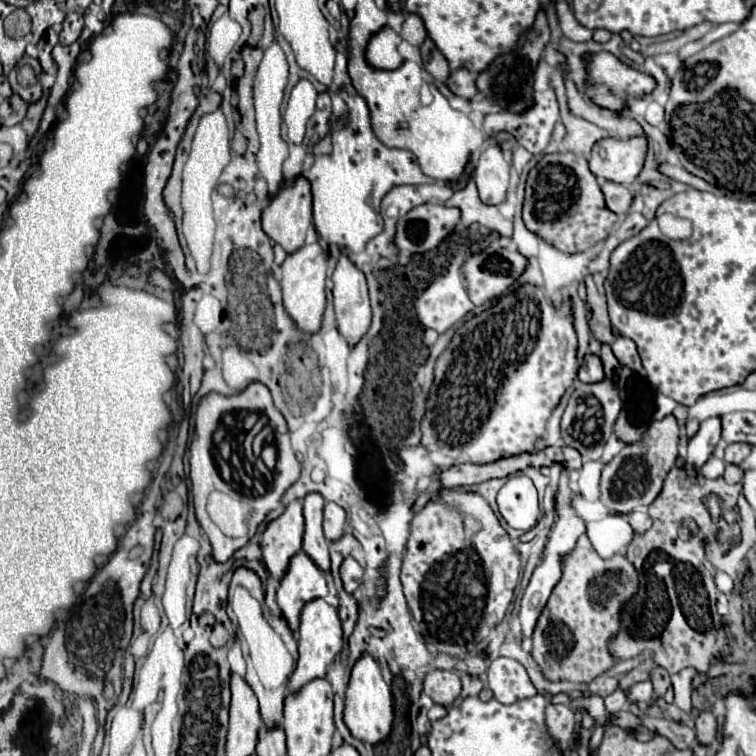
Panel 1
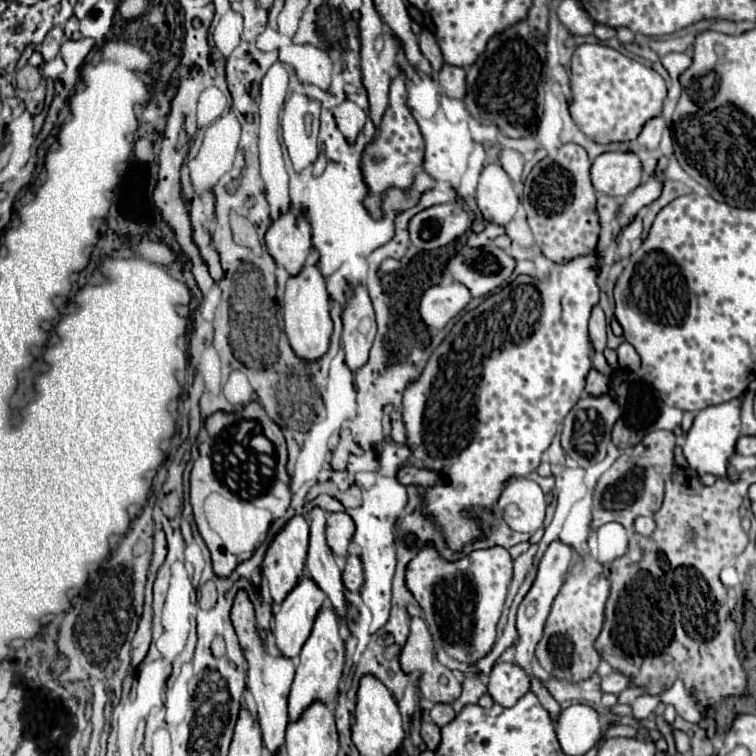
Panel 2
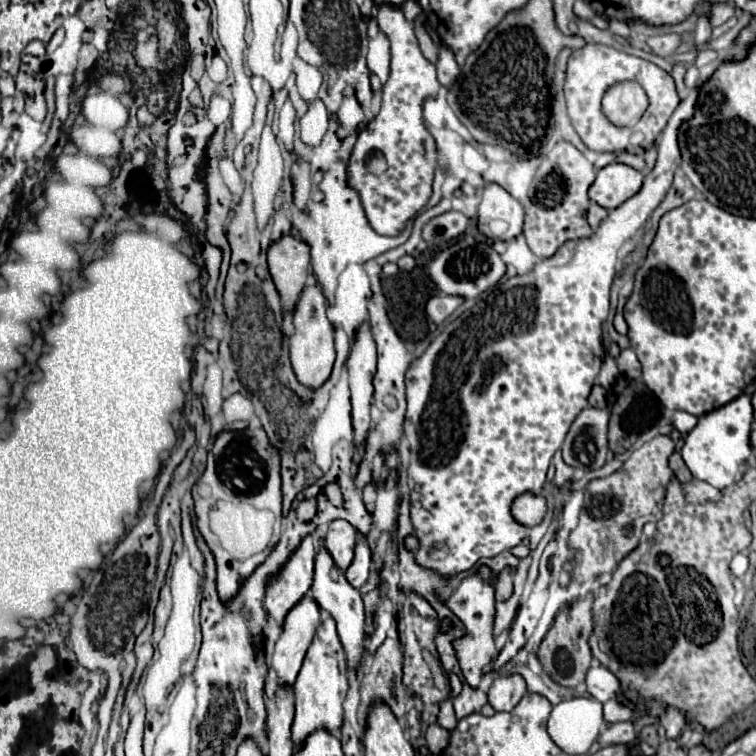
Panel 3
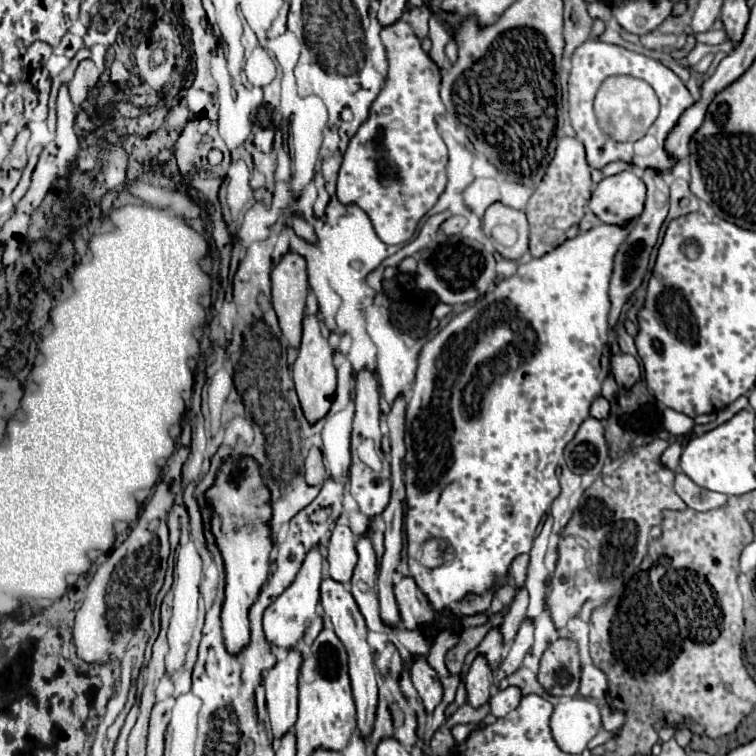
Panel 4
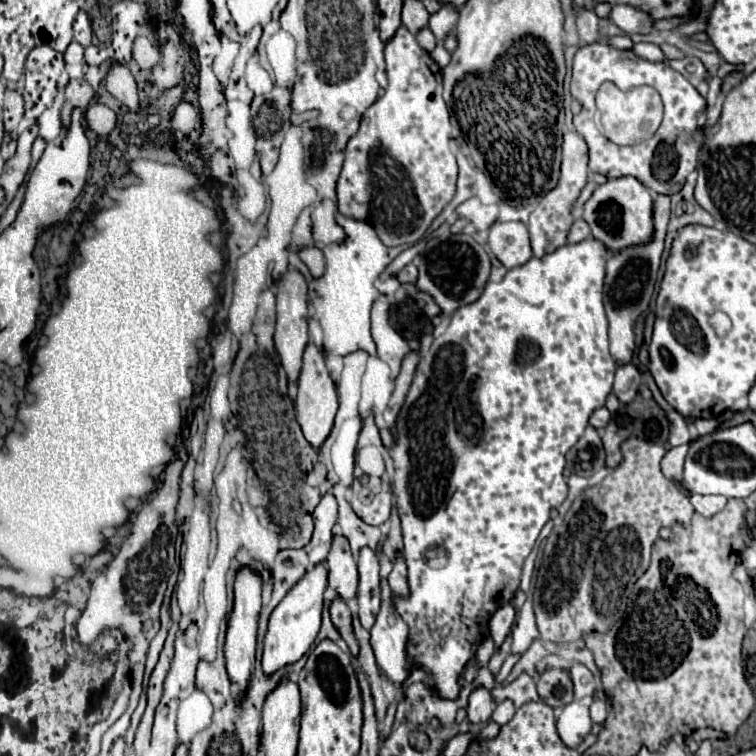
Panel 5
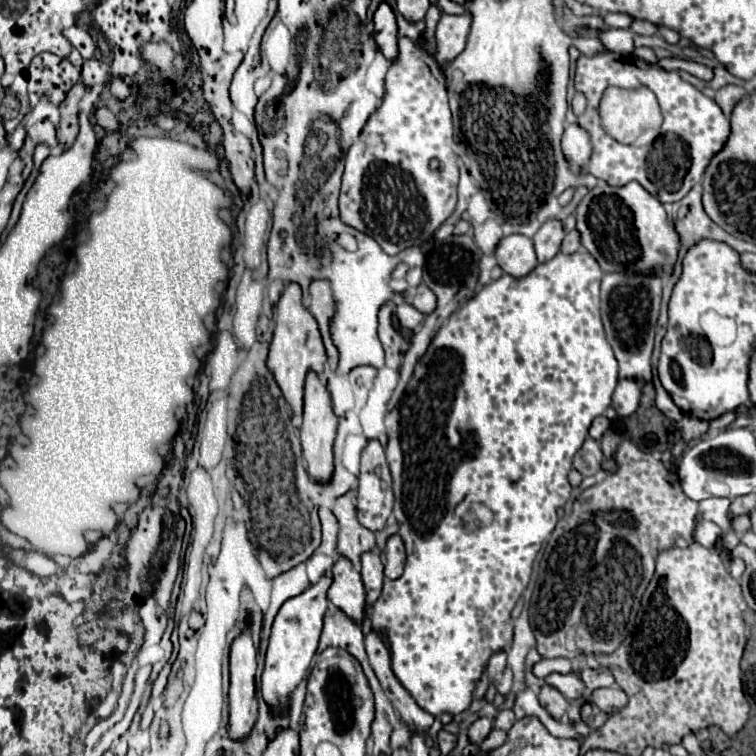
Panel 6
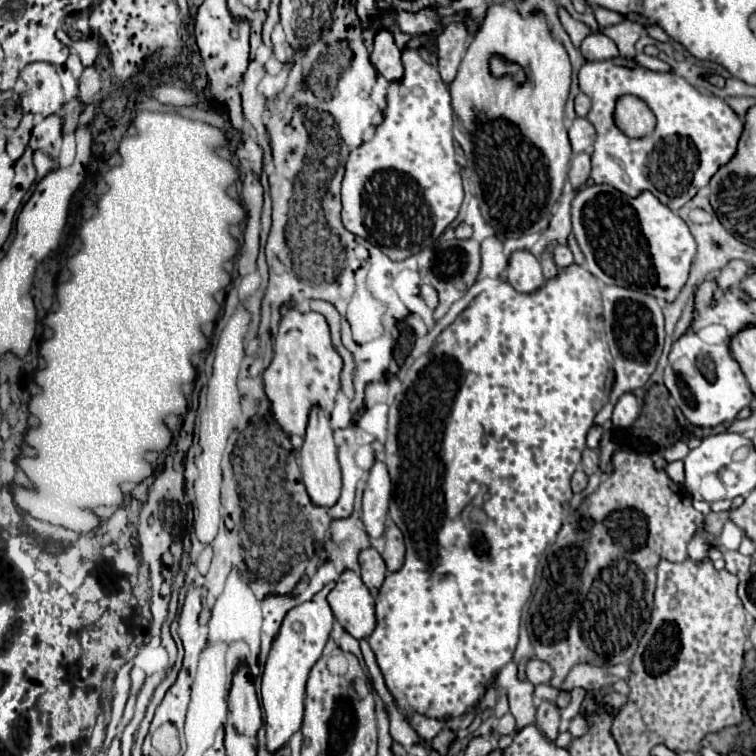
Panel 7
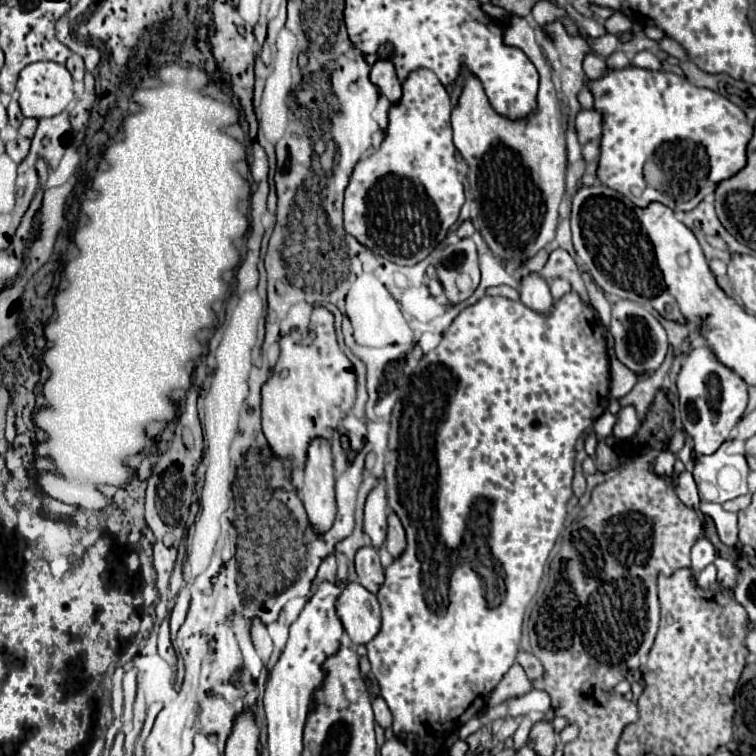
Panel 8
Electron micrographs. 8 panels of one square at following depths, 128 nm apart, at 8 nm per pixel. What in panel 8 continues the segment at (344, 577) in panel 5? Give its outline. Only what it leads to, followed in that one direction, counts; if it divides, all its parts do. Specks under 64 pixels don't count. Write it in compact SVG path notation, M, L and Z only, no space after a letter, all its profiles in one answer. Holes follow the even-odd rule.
M350 582L344 586L336 612L354 644L368 644L376 632L380 632L380 604L376 596L360 584Z

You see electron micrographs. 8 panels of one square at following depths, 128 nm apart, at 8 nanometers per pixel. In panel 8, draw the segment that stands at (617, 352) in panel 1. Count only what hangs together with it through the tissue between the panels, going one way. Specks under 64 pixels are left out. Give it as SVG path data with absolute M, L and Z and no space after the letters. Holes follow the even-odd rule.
M628 406L628 408L622 408L622 410L618 412L612 434L614 434L618 440L628 440L628 438L632 438L632 436L636 434L638 428L640 428L640 420L638 420L634 408Z

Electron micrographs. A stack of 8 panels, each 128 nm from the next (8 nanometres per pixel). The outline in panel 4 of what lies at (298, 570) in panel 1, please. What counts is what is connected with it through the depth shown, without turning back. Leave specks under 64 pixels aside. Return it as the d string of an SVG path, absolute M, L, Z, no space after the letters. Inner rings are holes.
M290 650L288 658L278 662L264 676L270 732L274 740L280 740L296 726L300 664L302 664L302 654L298 650Z

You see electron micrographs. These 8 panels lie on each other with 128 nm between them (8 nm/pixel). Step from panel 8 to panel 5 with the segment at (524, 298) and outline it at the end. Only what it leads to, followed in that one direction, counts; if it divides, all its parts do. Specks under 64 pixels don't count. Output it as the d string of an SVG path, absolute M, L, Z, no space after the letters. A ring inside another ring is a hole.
M496 222L490 228L488 244L508 270L526 264L532 258L528 228L522 222Z

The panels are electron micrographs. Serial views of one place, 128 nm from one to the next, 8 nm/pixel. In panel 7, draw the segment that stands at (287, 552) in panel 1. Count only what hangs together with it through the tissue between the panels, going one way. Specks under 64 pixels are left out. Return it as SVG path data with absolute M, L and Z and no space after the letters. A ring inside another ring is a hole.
M334 582L326 584L310 602L304 602L286 614L282 628L272 644L270 656L266 660L266 666L262 672L262 706L264 706L264 716L266 716L264 718L266 720L266 748L270 754L276 754L280 748L284 748L302 726L308 672L316 664L316 660L322 656L322 650L332 634L334 616L326 600L332 588L334 588Z

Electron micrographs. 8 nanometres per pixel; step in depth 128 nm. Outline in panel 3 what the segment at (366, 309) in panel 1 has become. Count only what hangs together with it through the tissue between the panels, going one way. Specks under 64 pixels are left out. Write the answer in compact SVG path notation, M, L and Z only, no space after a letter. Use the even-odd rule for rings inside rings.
M364 324L350 350L350 358L346 362L350 374L350 392L352 392L352 428L354 428L354 444L360 448L366 440L366 432L370 432L372 418L372 376L376 374L376 346L370 334L368 324Z

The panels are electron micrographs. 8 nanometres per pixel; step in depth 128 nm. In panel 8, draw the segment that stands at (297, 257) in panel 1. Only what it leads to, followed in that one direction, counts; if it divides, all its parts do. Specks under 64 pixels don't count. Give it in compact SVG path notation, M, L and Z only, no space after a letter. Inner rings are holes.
M314 440L308 448L308 460L304 468L304 488L300 494L308 520L316 534L324 534L332 528L336 516L334 500L334 466L328 440Z

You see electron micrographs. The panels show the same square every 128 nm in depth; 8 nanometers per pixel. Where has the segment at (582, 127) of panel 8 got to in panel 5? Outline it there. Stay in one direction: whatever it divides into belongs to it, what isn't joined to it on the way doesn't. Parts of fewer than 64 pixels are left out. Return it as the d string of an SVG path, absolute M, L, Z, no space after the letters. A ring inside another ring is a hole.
M570 130L564 134L564 142L562 142L560 184L542 198L540 206L530 216L528 230L532 240L532 252L536 258L542 258L544 254L550 254L566 244L566 234L574 222L570 208L576 202L580 190L586 186L586 182L588 182L588 144L584 144L584 138L576 130Z

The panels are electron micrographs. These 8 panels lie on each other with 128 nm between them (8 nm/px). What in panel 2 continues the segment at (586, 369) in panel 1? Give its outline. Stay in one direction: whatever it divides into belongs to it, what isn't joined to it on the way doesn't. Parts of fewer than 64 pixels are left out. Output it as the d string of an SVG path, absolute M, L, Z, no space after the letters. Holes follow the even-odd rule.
M590 370L590 374L586 376L586 394L588 396L604 396L608 392L608 380L598 372L598 370Z

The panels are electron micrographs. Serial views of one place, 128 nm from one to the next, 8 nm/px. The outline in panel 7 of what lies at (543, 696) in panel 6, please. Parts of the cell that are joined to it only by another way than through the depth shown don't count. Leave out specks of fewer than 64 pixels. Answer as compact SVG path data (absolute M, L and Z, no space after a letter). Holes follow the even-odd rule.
M542 702L536 710L536 728L548 736L548 740L556 740L558 724L560 724L560 710L552 702Z

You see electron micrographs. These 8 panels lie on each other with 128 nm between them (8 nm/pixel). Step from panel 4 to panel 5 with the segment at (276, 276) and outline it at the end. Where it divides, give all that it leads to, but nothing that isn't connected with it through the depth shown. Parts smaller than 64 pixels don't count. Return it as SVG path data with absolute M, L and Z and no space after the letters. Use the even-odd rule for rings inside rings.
M288 270L276 284L276 332L274 332L274 344L276 344L276 352L282 360L282 368L286 370L288 382L296 382L300 376L300 368L302 368L302 354L304 348L310 342L310 334L308 334L308 286L304 276L298 270Z

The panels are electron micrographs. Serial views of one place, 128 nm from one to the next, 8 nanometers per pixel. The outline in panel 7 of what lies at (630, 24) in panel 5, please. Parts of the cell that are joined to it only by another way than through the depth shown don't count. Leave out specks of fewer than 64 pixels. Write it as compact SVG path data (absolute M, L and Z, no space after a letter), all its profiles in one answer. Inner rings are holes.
M600 8L598 12L594 12L600 28L606 28L608 24L618 24L624 20L624 16L620 16L618 12L612 12L612 10L606 10L606 8Z

